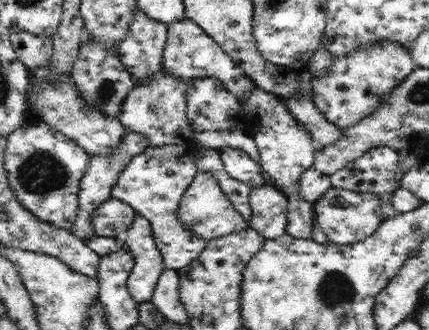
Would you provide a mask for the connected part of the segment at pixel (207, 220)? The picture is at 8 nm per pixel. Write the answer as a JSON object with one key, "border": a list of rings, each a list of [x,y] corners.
{"border":[[[199,168],[193,183],[189,186],[182,202],[180,202],[180,219],[197,234],[204,236],[206,241],[232,232],[238,232],[247,226],[240,213],[234,208],[230,199],[220,185],[219,177],[214,168]]]}

